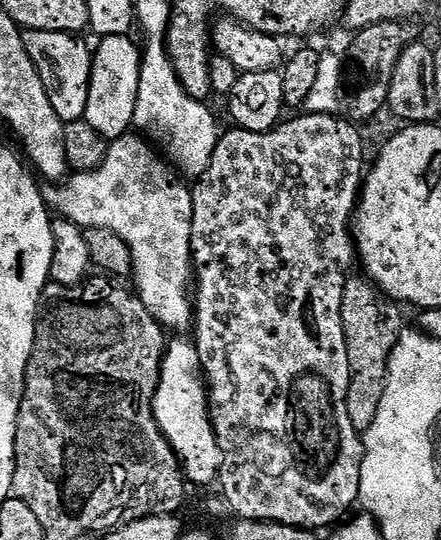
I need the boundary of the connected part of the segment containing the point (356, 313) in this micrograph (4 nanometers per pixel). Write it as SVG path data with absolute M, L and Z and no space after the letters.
M346 279L341 303L341 325L345 335L345 353L349 359L349 389L347 390L347 414L359 430L371 426L383 398L385 378L389 367L389 355L403 331L402 309L386 298L368 279Z

